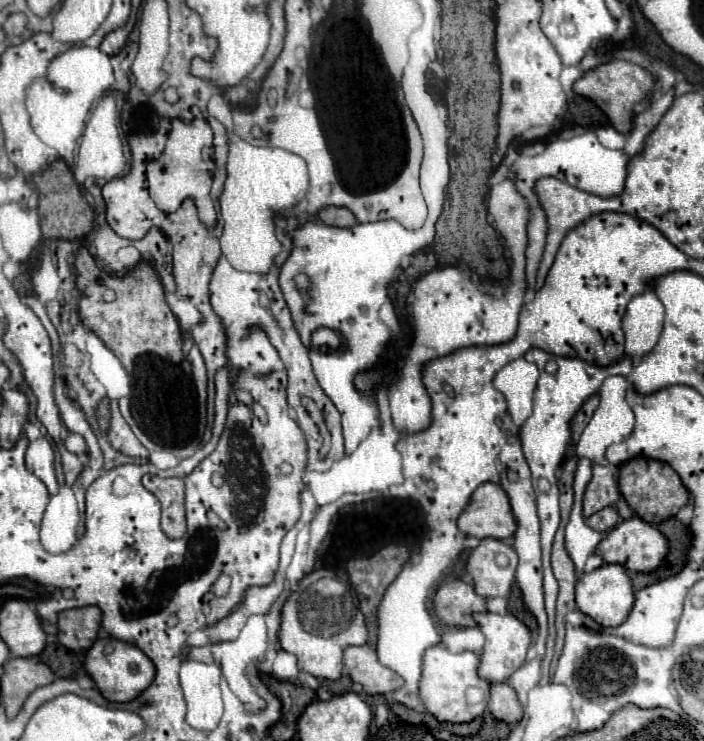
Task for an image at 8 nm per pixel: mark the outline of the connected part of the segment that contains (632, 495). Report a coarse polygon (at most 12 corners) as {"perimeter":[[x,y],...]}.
{"perimeter":[[634,457],[618,469],[630,509],[658,525],[688,503],[668,463]]}

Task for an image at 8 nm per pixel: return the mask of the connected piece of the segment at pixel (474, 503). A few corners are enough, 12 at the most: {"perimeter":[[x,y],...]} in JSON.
{"perimeter":[[480,485],[458,517],[476,539],[516,531],[508,497]]}

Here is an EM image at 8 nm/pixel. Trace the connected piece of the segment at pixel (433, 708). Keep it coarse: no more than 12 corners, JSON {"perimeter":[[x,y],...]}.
{"perimeter":[[426,649],[420,699],[444,723],[488,705],[478,655]]}

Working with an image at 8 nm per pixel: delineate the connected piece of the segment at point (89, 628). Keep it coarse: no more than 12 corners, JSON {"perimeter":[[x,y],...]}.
{"perimeter":[[98,607],[58,613],[58,641],[88,649],[98,635]]}

